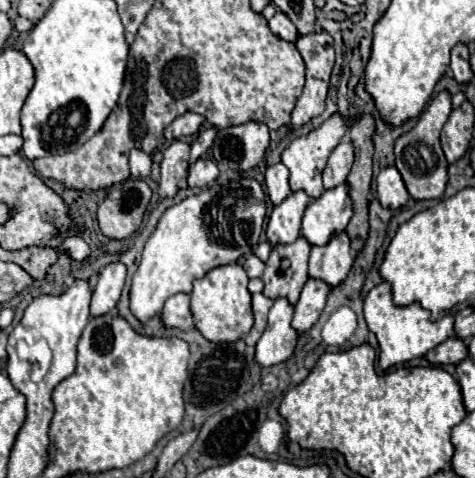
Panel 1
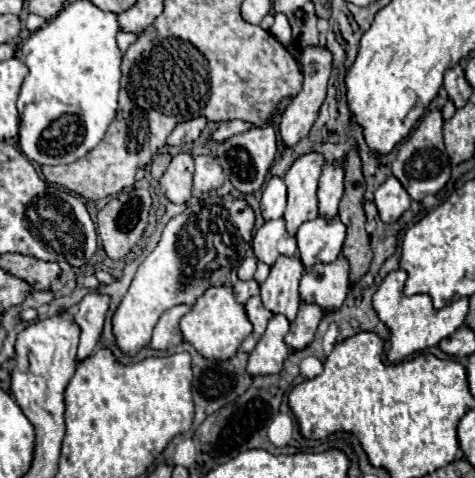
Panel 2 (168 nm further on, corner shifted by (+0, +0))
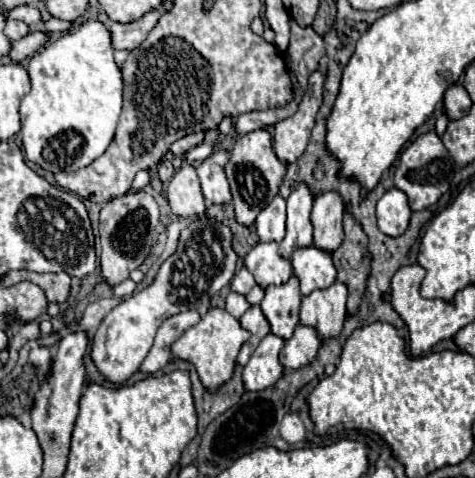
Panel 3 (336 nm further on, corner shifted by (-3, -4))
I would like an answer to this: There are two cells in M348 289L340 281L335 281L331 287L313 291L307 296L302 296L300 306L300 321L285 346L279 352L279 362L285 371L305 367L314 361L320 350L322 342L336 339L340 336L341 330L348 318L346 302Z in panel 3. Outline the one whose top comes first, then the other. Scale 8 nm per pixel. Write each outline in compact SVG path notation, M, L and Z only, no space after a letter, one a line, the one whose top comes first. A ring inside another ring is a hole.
M335 281L327 289L313 291L307 296L302 296L299 324L304 327L313 327L322 342L338 338L348 318L347 299L348 289L340 281Z
M298 324L285 346L279 352L279 362L285 371L305 367L314 361L320 350L322 340L313 327Z

